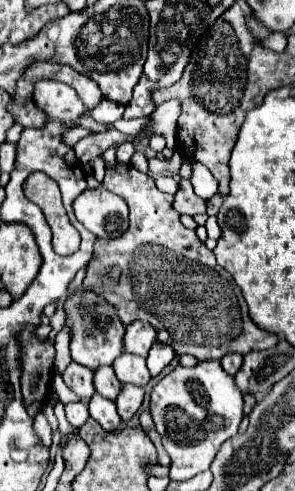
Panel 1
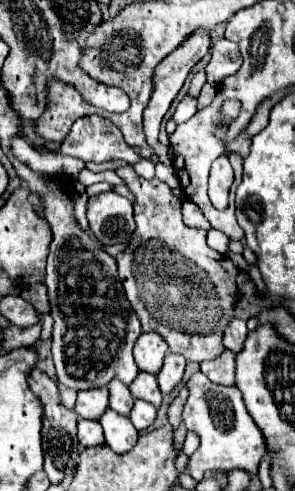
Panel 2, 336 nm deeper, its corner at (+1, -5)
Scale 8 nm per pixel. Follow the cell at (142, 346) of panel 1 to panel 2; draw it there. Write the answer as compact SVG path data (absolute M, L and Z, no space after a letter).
M156 332L140 334L140 338L134 344L134 360L138 368L150 374L156 374L160 370L166 352L168 352L168 344Z

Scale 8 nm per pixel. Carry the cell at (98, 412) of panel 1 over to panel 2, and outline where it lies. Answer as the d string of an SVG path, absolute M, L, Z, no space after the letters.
M110 408L100 418L100 424L104 428L106 444L114 452L118 452L118 454L128 452L136 444L136 440L138 440L138 430L132 426L130 418L128 416L122 416L122 414L116 414Z

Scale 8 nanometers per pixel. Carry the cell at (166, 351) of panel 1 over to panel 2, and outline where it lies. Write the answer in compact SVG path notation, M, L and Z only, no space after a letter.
M172 352L166 354L164 366L162 366L162 370L156 374L158 386L160 386L162 394L168 394L168 392L182 380L184 366L186 366L186 360L184 360L180 354L172 354Z

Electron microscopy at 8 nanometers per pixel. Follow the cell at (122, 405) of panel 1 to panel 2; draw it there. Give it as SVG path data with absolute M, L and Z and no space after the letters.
M136 400L134 402L134 408L130 412L130 420L132 420L132 424L134 424L134 428L138 432L150 428L152 422L154 422L154 418L156 418L156 408L152 404L148 404L144 400Z

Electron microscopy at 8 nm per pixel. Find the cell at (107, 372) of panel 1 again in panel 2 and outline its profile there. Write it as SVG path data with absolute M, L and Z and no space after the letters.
M112 380L112 382L108 384L108 390L110 390L110 408L112 408L114 412L118 412L118 414L128 416L128 412L130 412L132 406L134 406L134 398L132 398L128 386L122 384L120 380Z

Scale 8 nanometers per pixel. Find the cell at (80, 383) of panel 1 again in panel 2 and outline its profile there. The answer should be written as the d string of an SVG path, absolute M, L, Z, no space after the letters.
M92 388L92 390L80 390L76 400L76 412L82 418L98 420L104 410L108 408L108 388Z

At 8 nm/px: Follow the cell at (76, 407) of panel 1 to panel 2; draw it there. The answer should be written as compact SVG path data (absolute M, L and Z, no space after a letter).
M78 418L78 442L80 442L82 446L102 444L102 442L104 442L104 434L102 434L100 422Z

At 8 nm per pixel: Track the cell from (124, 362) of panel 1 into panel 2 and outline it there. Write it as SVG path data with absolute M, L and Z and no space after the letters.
M138 372L136 380L128 386L132 396L134 398L140 398L140 400L146 400L150 404L154 404L156 408L160 406L162 402L162 392L158 388L158 382L156 382L156 376L148 374L148 372Z

